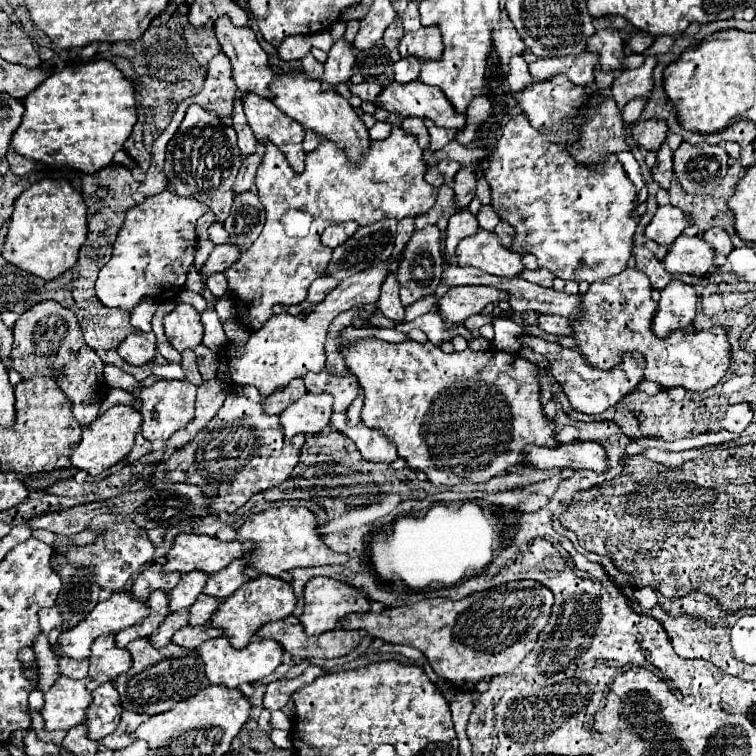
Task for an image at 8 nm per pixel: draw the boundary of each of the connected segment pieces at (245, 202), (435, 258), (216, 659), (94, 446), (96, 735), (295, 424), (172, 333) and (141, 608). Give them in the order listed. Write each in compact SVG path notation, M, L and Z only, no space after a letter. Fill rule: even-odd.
M255 192L237 194L231 206L231 214L223 222L225 230L229 232L227 242L239 246L239 250L247 250L265 224L265 210Z
M427 226L423 230L415 230L411 240L405 244L401 260L399 260L399 270L397 270L397 280L401 286L401 302L403 306L413 304L415 300L433 294L435 288L439 286L441 280L441 272L443 272L443 258L439 252L441 246L441 232L437 226Z
M227 636L211 638L199 646L199 656L205 662L205 674L211 684L221 684L227 688L239 688L243 682L257 682L269 676L279 664L283 664L283 648L275 640L253 640L247 648L237 650L231 646Z
M111 406L105 414L97 416L95 422L83 428L83 438L77 444L77 448L71 454L71 464L75 468L87 470L91 476L99 476L105 468L117 464L121 458L125 458L131 448L135 434L141 430L141 412L135 410L133 406Z
M105 682L93 692L93 702L87 708L87 726L89 726L89 738L103 740L107 734L115 732L121 722L123 706L119 702L119 694L115 690L113 682Z
M311 392L291 402L279 414L285 436L293 438L299 432L305 434L321 432L329 424L331 404L333 404L331 394L311 394Z
M177 304L175 310L163 318L163 326L167 340L179 352L195 348L203 338L201 316L191 304Z
M121 590L121 592L115 592L111 594L111 598L99 602L93 612L83 620L79 622L75 628L63 632L59 636L59 648L57 648L57 654L65 654L69 658L75 658L75 660L83 660L83 658L89 658L91 654L91 644L95 642L95 638L103 636L103 634L109 634L109 632L121 632L129 626L133 626L135 622L143 620L147 616L147 602L139 602L137 598L131 596L129 590Z

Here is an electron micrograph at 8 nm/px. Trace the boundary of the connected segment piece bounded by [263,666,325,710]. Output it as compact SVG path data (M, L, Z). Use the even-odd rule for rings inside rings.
M309 666L301 676L293 678L293 680L281 678L281 680L277 680L277 682L267 684L265 698L263 698L263 706L265 706L267 710L279 710L279 708L283 708L283 706L291 700L291 694L293 694L295 690L299 690L299 688L311 684L311 682L317 678L315 672L325 674L325 670L323 670L321 666Z

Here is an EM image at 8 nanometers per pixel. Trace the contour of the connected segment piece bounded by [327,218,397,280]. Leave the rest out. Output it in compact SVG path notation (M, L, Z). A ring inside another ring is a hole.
M385 218L371 226L361 226L347 242L343 242L343 246L333 250L333 258L327 264L327 276L343 280L355 272L385 262L391 256L395 244L395 230L395 218Z

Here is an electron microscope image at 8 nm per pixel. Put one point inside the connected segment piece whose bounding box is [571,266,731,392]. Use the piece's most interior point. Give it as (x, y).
(616, 313)

